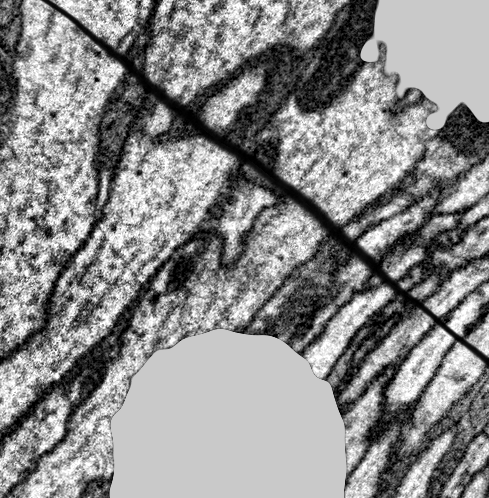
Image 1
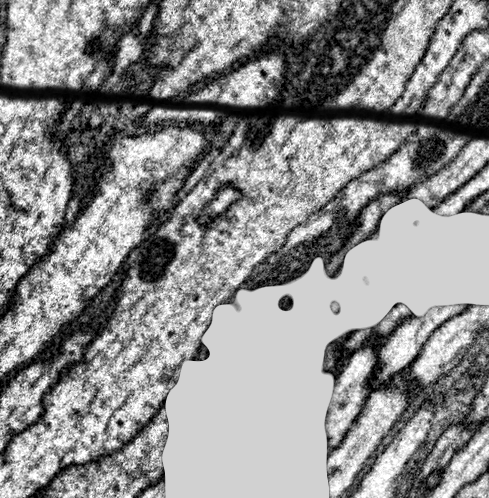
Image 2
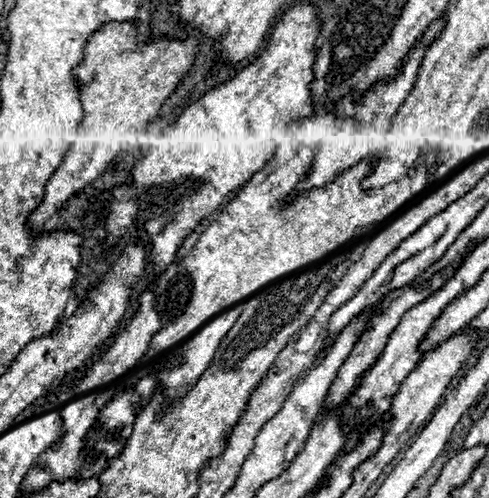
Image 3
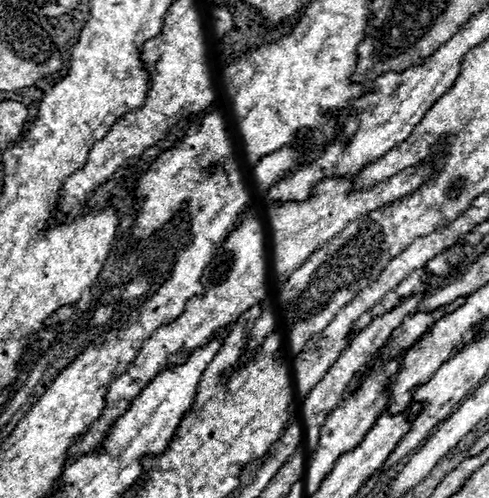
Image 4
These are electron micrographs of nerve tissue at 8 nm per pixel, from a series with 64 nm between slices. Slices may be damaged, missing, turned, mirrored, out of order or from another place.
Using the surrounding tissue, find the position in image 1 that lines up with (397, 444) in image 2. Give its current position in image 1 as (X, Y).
(429, 448)

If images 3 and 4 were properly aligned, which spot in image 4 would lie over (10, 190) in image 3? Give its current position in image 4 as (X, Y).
(55, 154)

